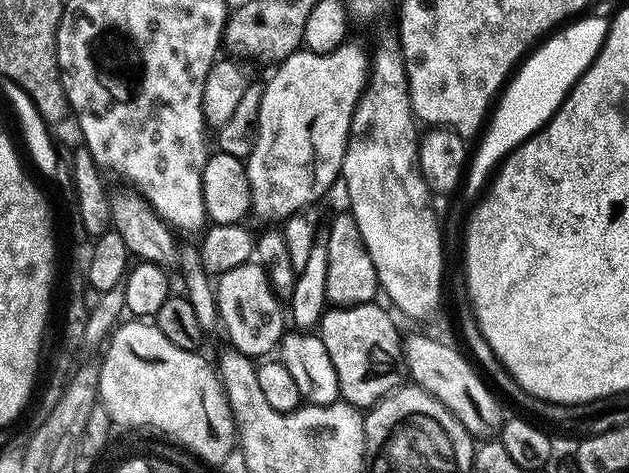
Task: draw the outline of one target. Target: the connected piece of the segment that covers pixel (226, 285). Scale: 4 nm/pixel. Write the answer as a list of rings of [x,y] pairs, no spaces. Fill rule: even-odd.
[[[249,262],[226,270],[215,277],[214,291],[216,314],[222,328],[224,324],[231,347],[251,358],[264,358],[277,351],[280,339],[286,335],[286,310],[274,294],[262,265]]]

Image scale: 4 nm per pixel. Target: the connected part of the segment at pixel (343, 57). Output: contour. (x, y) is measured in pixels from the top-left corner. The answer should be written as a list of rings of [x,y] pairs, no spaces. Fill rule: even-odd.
[[[346,42],[326,54],[307,50],[295,52],[275,65],[273,72],[276,73],[266,80],[262,106],[258,110],[256,144],[246,157],[253,217],[283,222],[290,216],[303,213],[307,204],[322,199],[328,187],[341,179],[350,122],[370,75],[369,53],[352,43]]]

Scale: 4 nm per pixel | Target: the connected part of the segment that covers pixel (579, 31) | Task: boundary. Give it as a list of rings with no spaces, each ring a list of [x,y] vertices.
[[[588,14],[561,27],[547,37],[513,73],[495,103],[489,122],[479,137],[479,144],[466,166],[462,192],[477,197],[489,183],[499,163],[548,123],[568,92],[592,64],[600,52],[608,33],[609,19],[597,14]]]

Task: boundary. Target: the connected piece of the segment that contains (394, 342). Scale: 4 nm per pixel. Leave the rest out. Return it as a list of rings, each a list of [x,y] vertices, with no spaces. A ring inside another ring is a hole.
[[[373,302],[351,306],[332,306],[321,316],[318,325],[320,341],[326,346],[326,354],[330,354],[330,362],[334,362],[334,374],[338,374],[342,400],[361,410],[367,410],[384,396],[389,396],[406,380],[402,335],[400,336],[399,330],[396,329],[395,322],[388,317],[389,309],[379,308],[378,305],[379,303]]]

